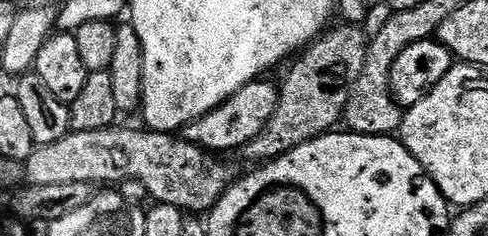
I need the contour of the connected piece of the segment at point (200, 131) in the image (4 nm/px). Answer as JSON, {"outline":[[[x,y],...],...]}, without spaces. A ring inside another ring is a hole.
{"outline":[[[256,80],[245,84],[245,88],[241,88],[233,96],[229,96],[229,100],[225,100],[217,108],[205,112],[205,116],[184,126],[181,131],[182,137],[186,138],[188,142],[197,143],[212,152],[240,151],[245,144],[249,144],[249,140],[253,140],[257,136],[261,136],[261,132],[265,132],[265,128],[279,104],[280,87],[276,83],[274,86],[273,83],[267,81]]]}

